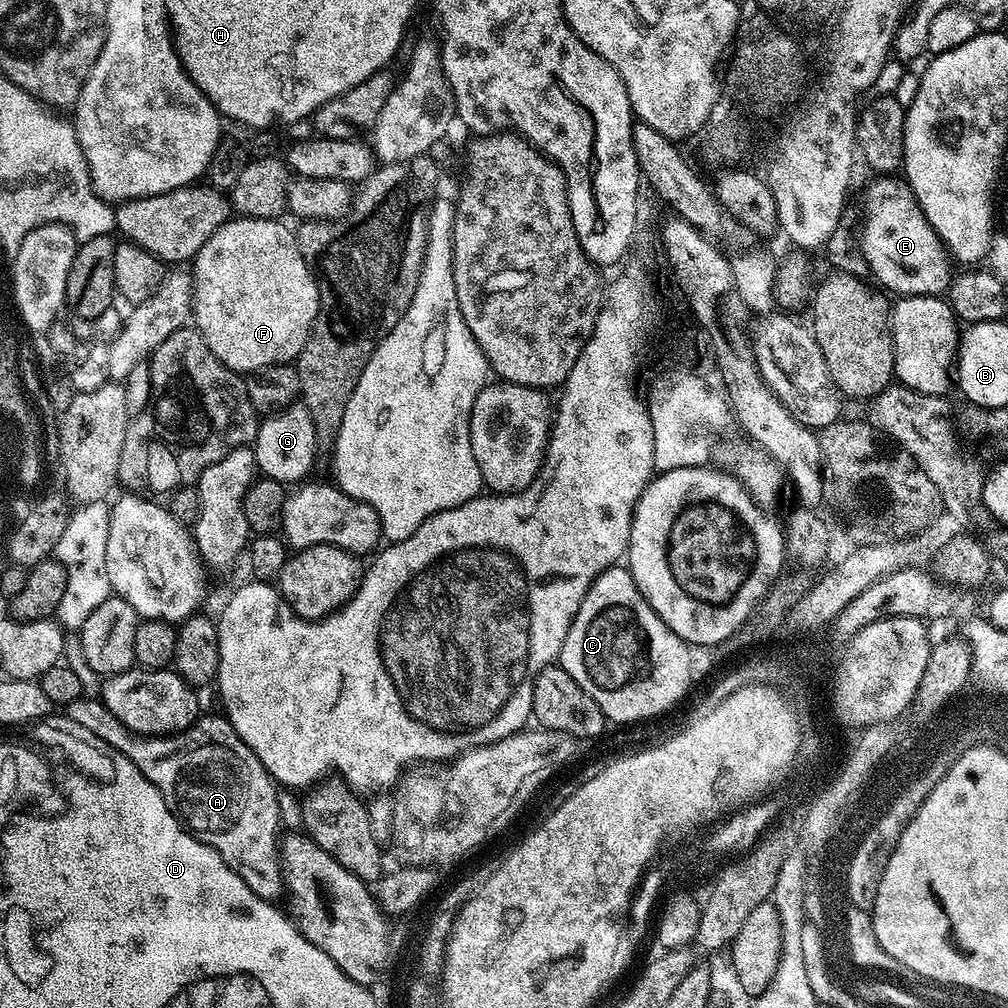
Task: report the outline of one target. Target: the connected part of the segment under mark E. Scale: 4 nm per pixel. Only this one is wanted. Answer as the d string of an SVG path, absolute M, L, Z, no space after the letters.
M880 174L875 177L876 181L869 186L864 192L864 212L862 208L862 226L864 222L864 229L858 232L858 239L861 250L864 252L865 262L868 263L869 273L874 277L876 275L875 283L879 285L881 289L887 290L889 293L897 292L895 295L897 297L903 298L905 296L940 296L941 293L949 287L950 281L954 275L954 269L948 265L948 256L950 260L950 252L946 247L940 236L932 229L930 222L922 214L922 210L918 206L918 202L914 198L914 194L908 189L907 183L903 179L897 178L892 174Z

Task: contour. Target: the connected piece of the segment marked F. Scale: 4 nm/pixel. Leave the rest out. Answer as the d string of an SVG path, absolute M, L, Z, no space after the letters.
M253 216L230 218L205 242L202 250L198 250L198 254L194 258L194 263L191 265L191 267L193 266L190 283L192 286L194 327L196 331L202 334L206 346L210 346L214 358L218 358L218 362L225 364L232 372L251 374L262 370L266 366L286 364L295 361L302 350L302 346L306 346L306 338L312 332L316 315L320 309L320 285L317 277L314 275L313 269L312 272L308 269L311 268L309 261L304 260L302 254L298 254L295 231L291 227L287 228L286 225L280 223L284 222L281 222L279 219L263 220L262 218L254 218Z

